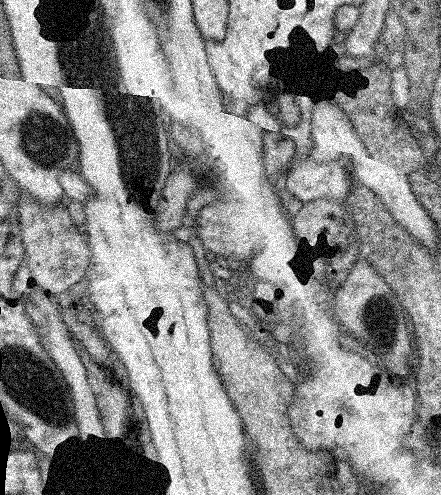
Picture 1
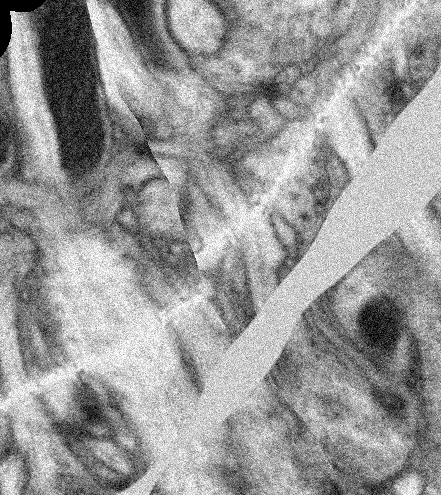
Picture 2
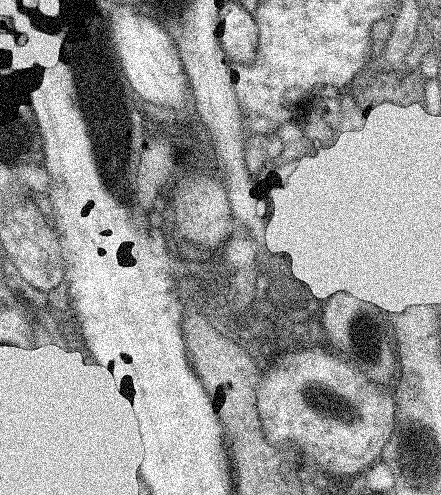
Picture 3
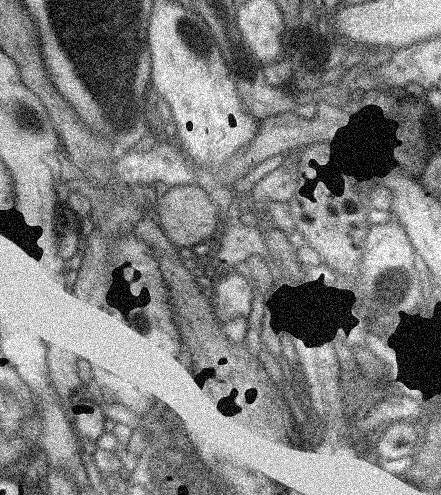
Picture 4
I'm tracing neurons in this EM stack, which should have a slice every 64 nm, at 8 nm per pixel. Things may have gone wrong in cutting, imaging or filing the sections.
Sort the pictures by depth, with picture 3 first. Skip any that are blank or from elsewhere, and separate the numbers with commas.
3, 1, 2, 4

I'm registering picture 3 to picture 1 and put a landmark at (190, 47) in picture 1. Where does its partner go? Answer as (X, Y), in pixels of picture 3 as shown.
(215, 71)

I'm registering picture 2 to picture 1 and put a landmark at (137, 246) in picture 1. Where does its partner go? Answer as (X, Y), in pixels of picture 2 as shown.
(80, 238)

